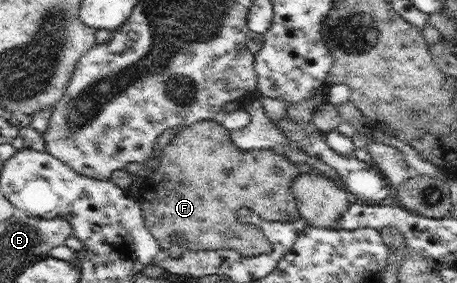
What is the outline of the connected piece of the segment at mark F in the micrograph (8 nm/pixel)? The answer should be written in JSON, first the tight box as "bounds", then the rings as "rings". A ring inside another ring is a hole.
{"bounds":[139,119,301,258],"rings":[[[213,119],[213,120],[200,120],[200,122],[194,122],[194,124],[190,124],[190,126],[180,126],[180,127],[176,127],[176,132],[175,137],[170,141],[170,143],[168,145],[166,145],[166,147],[163,149],[162,154],[161,154],[161,159],[159,160],[159,167],[155,168],[153,170],[153,173],[150,174],[150,176],[146,177],[143,179],[142,181],[142,185],[143,187],[140,189],[140,197],[139,197],[139,203],[140,203],[140,208],[142,210],[142,216],[144,216],[144,222],[145,225],[148,227],[148,230],[150,231],[150,234],[152,234],[152,236],[154,236],[155,240],[158,242],[158,245],[161,246],[161,248],[168,252],[168,254],[172,257],[172,258],[180,258],[182,256],[182,253],[184,253],[185,250],[192,250],[192,251],[200,251],[200,250],[222,250],[222,249],[233,249],[236,250],[238,252],[240,252],[240,254],[243,257],[250,257],[250,256],[254,256],[254,255],[260,255],[260,254],[266,254],[266,253],[270,253],[272,252],[272,246],[271,243],[266,239],[266,236],[264,235],[264,233],[262,233],[262,229],[260,227],[258,227],[257,225],[254,224],[243,224],[242,222],[240,222],[238,220],[238,215],[236,214],[236,212],[238,212],[239,208],[244,208],[244,206],[246,206],[246,208],[256,212],[256,214],[258,214],[258,216],[260,216],[260,218],[263,218],[264,220],[268,221],[268,222],[276,222],[276,221],[280,221],[280,222],[292,222],[293,220],[298,220],[298,218],[300,218],[300,213],[299,213],[299,209],[298,206],[296,204],[296,197],[294,197],[294,193],[292,193],[292,182],[294,182],[294,180],[296,180],[296,178],[298,178],[298,174],[301,174],[300,171],[298,171],[298,168],[296,167],[296,165],[294,165],[294,163],[292,161],[289,161],[284,154],[281,153],[281,151],[278,150],[272,150],[272,149],[250,149],[250,150],[244,150],[244,149],[240,149],[238,148],[238,146],[236,146],[236,144],[234,144],[234,142],[232,142],[232,140],[230,140],[230,131],[226,130],[225,126],[222,126],[220,121],[218,121],[217,119]],[[173,233],[180,233],[182,234],[182,236],[185,236],[188,240],[188,244],[185,245],[185,247],[183,246],[179,246],[176,244],[173,244],[171,242],[171,236]]]}

